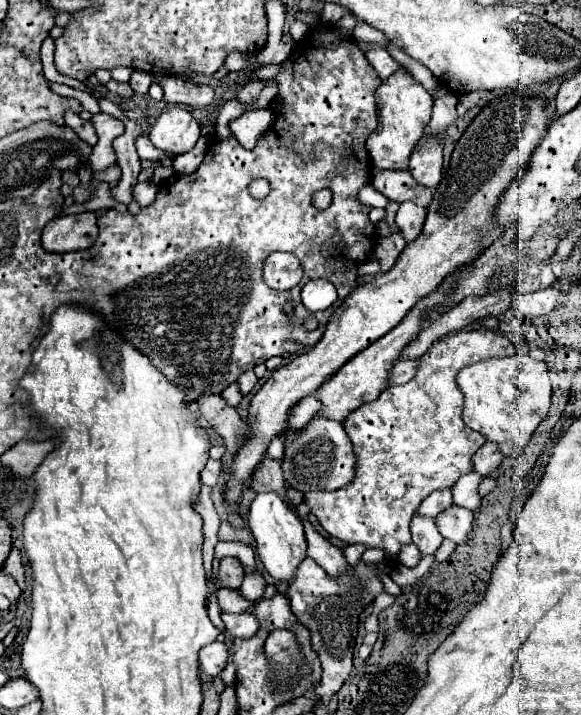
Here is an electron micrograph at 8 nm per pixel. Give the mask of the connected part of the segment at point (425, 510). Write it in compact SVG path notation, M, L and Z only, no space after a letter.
M438 489L422 501L422 505L418 507L418 515L436 517L444 509L448 509L450 505L452 505L452 491L450 489Z

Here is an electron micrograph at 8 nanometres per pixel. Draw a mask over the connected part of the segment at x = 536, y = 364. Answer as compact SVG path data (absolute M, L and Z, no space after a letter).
M514 355L472 363L458 371L456 383L464 393L462 421L482 433L488 441L498 443L500 451L508 457L518 457L534 429L548 415L550 409L550 375L548 365L532 359L530 355Z

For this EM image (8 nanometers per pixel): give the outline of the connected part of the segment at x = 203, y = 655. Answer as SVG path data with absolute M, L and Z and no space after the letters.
M214 641L210 645L204 645L200 649L200 671L208 673L210 677L218 677L220 671L226 667L228 659L228 647L220 641Z

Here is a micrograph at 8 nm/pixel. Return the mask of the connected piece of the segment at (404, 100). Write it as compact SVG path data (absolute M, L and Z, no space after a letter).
M400 67L376 89L376 107L378 107L378 129L370 133L366 149L372 157L376 169L408 169L408 159L414 145L424 133L424 127L430 121L432 113L432 95L410 75L406 67Z

